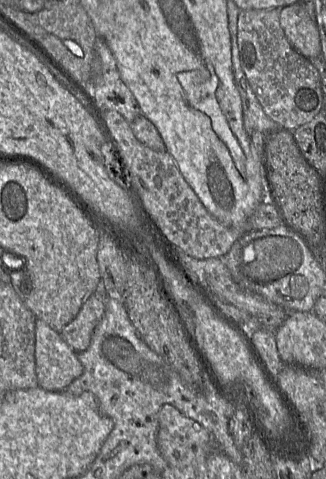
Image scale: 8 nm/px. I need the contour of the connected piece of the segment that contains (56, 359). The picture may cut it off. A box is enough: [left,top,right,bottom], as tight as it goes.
[35,319,84,392]

